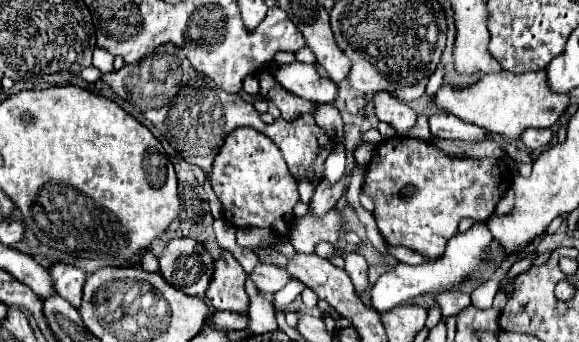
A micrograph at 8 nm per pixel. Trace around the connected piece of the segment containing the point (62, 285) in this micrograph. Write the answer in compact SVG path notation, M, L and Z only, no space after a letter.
M56 261L50 265L50 277L52 277L52 285L56 289L56 293L66 299L72 307L80 307L80 299L82 299L82 285L86 279L86 273L82 269L76 269L74 265Z

